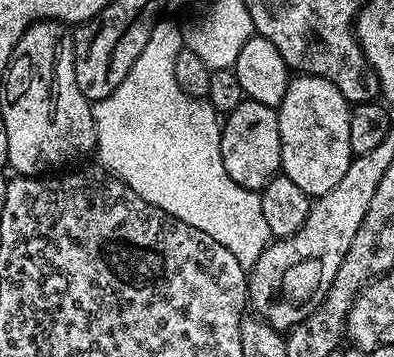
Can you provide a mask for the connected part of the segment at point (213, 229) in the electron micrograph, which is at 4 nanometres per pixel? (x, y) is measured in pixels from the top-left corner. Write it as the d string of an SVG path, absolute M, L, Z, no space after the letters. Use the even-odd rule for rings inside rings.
M165 17L159 18L155 22L152 33L148 37L148 45L144 45L144 49L140 53L140 57L136 57L136 61L132 65L132 69L128 71L124 77L124 81L120 81L120 85L108 97L97 100L93 104L92 110L94 112L94 141L96 144L96 156L103 163L105 170L113 175L116 179L121 179L123 183L132 188L136 193L140 193L140 197L144 197L144 201L148 201L152 205L156 205L160 209L164 209L164 213L168 213L172 217L176 217L180 221L184 221L188 225L192 225L192 229L200 229L200 233L204 233L208 237L212 237L212 241L224 241L224 231L228 231L226 243L232 243L232 233L238 231L238 223L240 227L244 227L244 223L250 221L258 221L260 219L238 219L238 215L254 215L258 217L256 211L261 208L261 201L259 199L259 192L249 191L240 185L236 185L236 181L232 181L232 177L228 177L228 169L224 169L224 157L220 149L220 141L222 140L222 129L220 126L220 119L217 114L209 106L206 106L199 100L192 99L186 95L184 89L180 87L176 79L176 59L184 49L184 31L183 28L178 28L176 24L169 23Z

